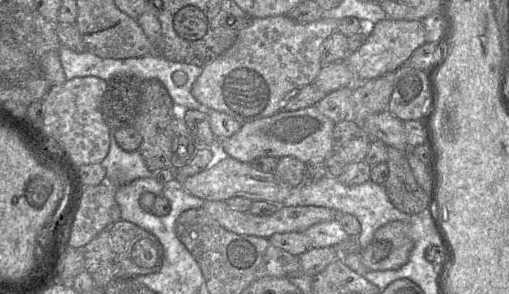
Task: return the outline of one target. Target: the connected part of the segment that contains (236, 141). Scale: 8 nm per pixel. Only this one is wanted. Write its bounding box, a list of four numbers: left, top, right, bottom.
[220,106,334,163]

